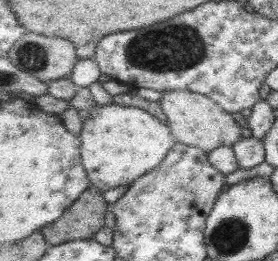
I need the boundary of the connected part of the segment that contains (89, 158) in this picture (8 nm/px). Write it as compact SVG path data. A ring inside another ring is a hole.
M115 102L111 105L96 104L89 110L89 116L82 124L79 138L83 141L82 157L86 165L87 174L90 177L91 186L100 188L102 191L111 190L118 186L134 183L143 174L153 171L167 158L171 148L177 142L171 133L171 127L164 123L158 116L147 112L143 108L123 106Z

